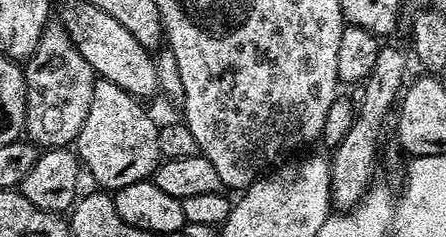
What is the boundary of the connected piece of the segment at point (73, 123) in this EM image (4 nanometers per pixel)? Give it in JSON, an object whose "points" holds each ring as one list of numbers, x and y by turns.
{"points":[[63,29,46,30,41,43,24,64,25,72,25,130,24,134,41,149,65,149,76,140,77,134,83,129,83,121,87,121,87,113,91,109,91,97,95,73,91,65,79,53,73,39]]}

